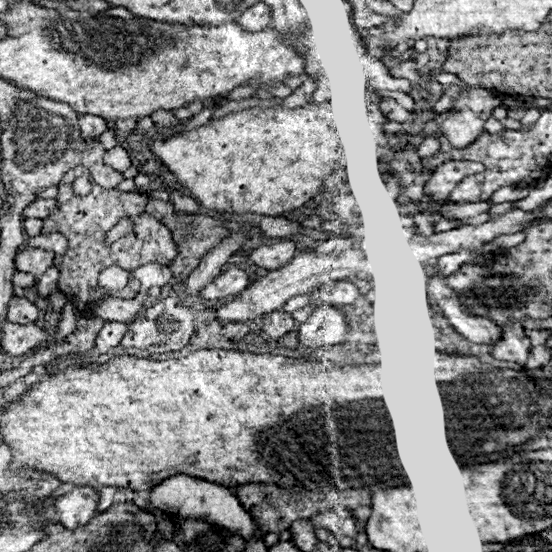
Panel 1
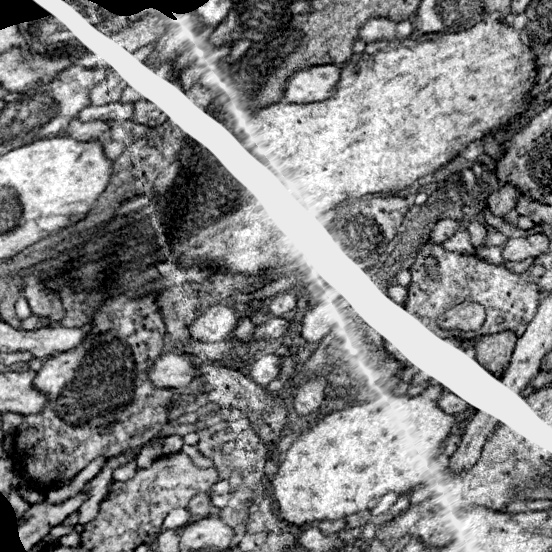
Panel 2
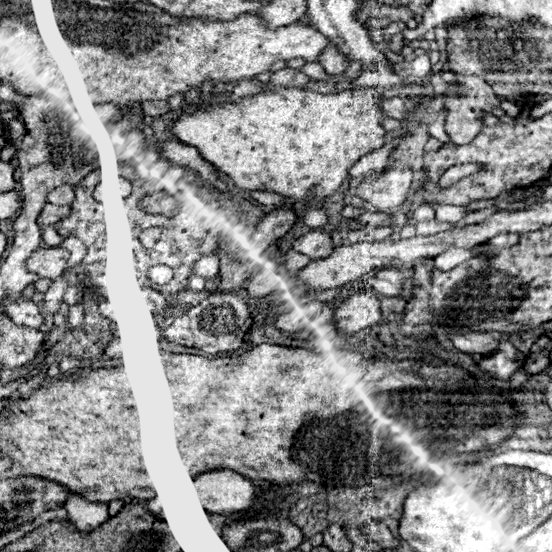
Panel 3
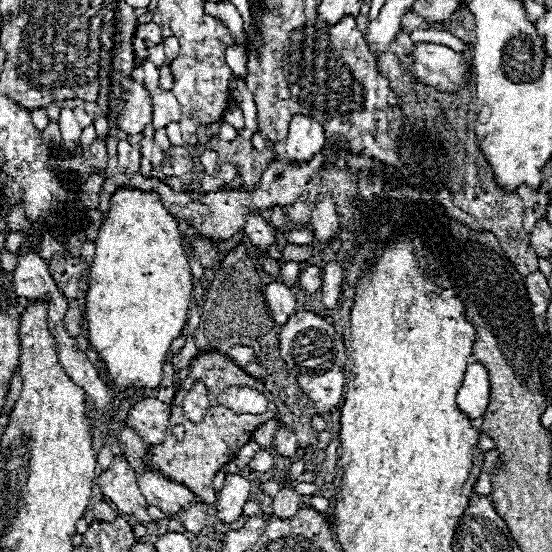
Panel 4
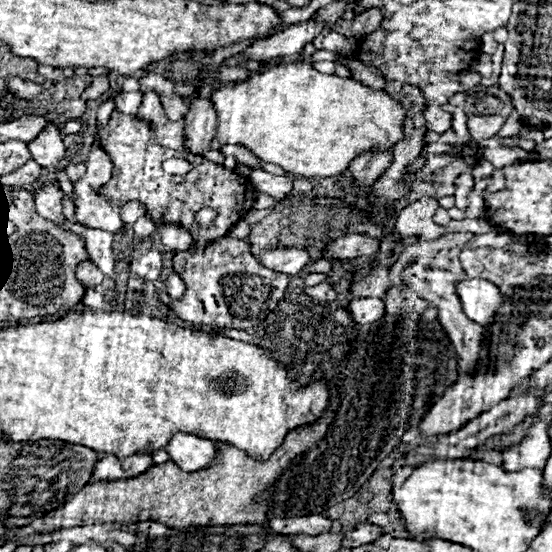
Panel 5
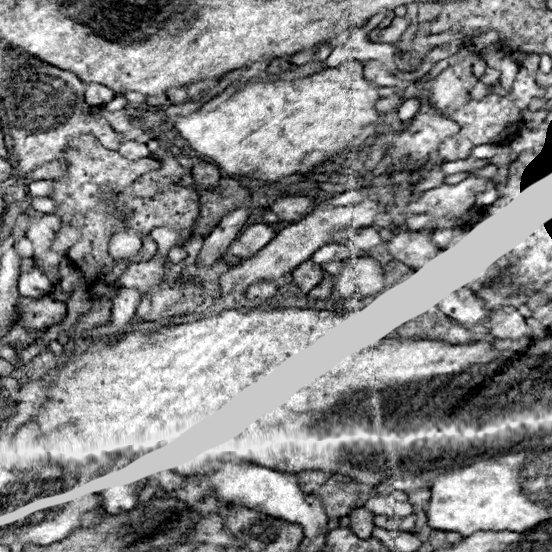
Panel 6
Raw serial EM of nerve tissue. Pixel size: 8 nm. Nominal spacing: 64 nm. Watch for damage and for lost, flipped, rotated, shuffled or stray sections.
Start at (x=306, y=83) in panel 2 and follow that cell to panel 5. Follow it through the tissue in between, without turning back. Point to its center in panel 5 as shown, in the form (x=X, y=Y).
(x=193, y=453)

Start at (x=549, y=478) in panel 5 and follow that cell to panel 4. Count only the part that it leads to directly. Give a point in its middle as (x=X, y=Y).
(x=419, y=34)

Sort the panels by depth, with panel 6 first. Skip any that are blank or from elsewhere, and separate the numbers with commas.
6, 1, 3, 2, 4, 5

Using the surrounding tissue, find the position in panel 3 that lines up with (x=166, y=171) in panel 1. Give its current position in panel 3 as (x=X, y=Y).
(x=197, y=158)

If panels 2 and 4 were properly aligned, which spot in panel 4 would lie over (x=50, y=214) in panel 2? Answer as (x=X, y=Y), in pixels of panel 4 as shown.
(x=495, y=104)

